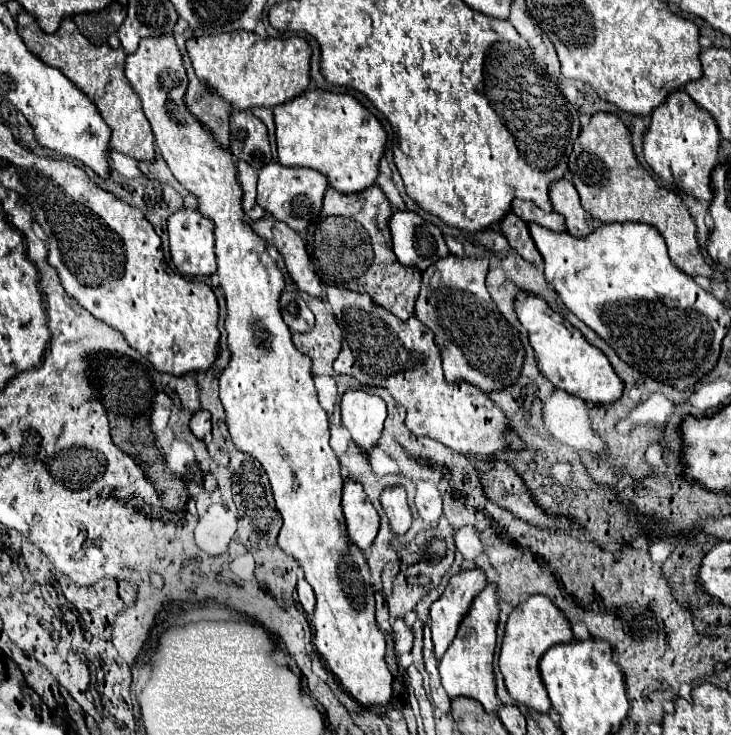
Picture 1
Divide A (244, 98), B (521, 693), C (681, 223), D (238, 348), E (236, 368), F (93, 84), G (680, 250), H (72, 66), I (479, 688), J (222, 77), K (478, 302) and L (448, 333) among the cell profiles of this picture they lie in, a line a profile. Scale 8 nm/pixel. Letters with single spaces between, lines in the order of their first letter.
A J
B
C G
D E
F H
I
K L

